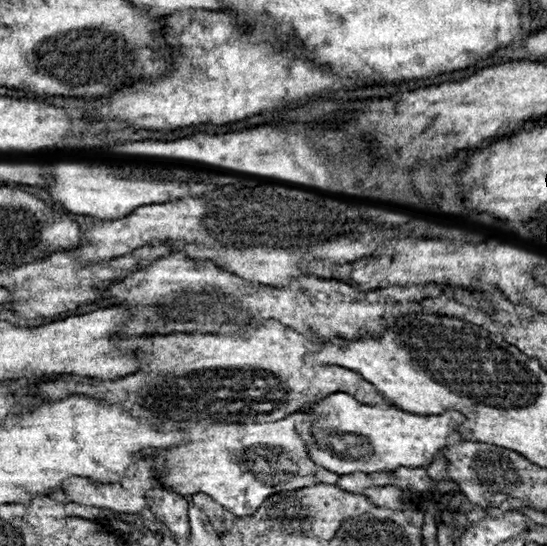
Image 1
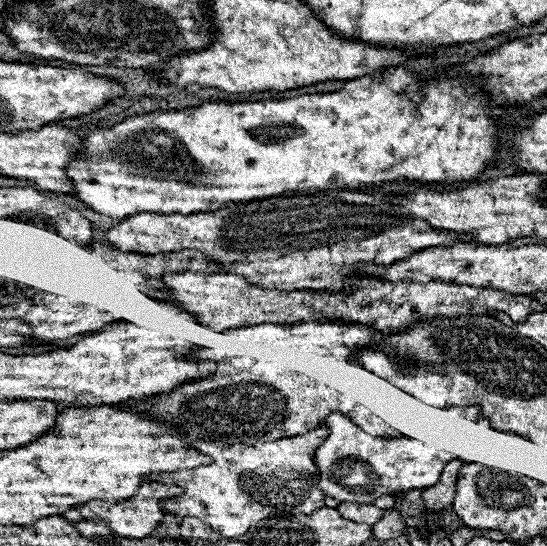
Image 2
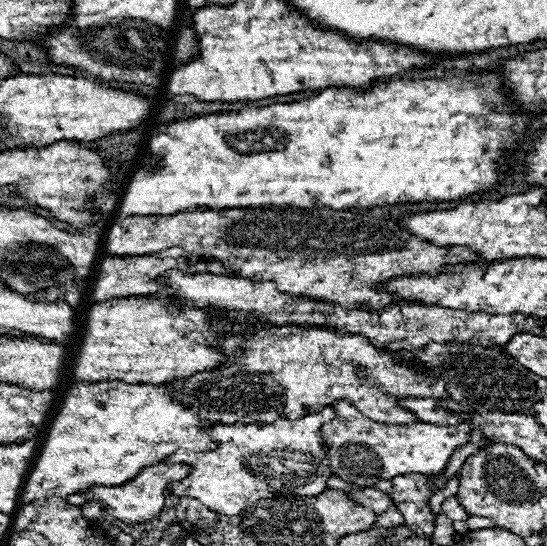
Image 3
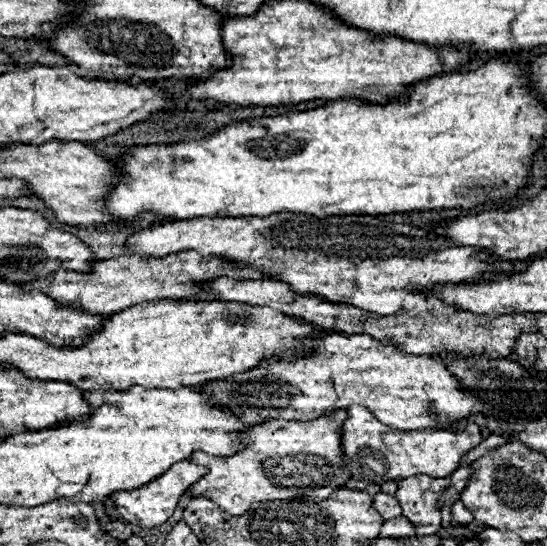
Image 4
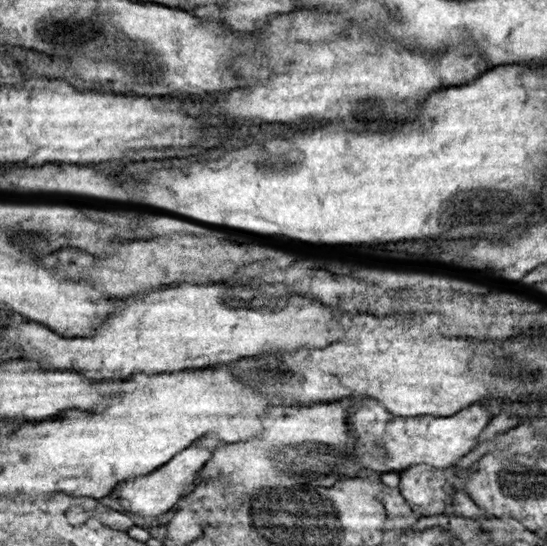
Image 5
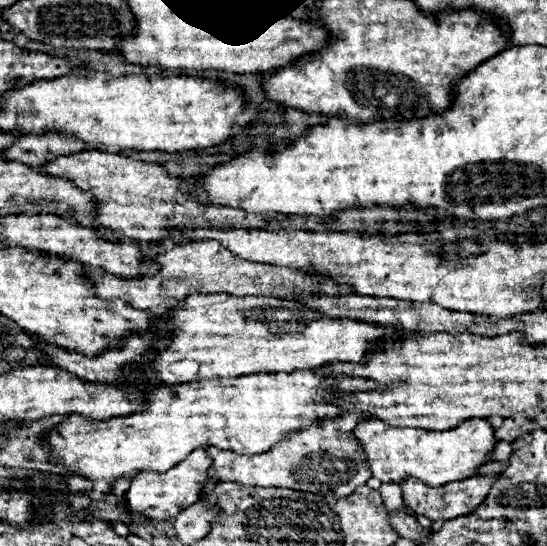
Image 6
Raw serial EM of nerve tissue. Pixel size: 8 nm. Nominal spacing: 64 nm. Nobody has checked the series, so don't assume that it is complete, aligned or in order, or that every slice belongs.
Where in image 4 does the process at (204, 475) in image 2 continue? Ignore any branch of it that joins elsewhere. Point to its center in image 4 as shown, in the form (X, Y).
(286, 460)

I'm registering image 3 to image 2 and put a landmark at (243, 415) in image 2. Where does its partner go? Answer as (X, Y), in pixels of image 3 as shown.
(238, 401)

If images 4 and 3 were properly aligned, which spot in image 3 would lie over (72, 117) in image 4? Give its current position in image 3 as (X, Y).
(88, 122)

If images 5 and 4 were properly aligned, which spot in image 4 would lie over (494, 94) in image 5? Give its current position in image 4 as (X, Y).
(497, 79)

